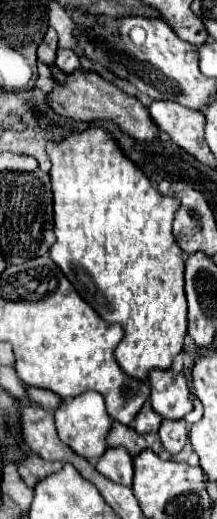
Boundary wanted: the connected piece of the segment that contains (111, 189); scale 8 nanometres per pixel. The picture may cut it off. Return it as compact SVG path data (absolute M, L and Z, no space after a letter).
M88 129L84 133L76 133L62 143L50 143L46 147L46 153L52 161L50 169L50 179L52 179L52 193L54 193L54 233L56 233L56 243L50 247L50 257L52 261L62 269L62 273L68 277L68 281L74 285L78 295L92 305L92 309L108 323L118 323L124 329L124 339L114 351L114 357L120 365L120 369L136 379L136 381L146 381L148 373L152 369L170 369L172 359L182 351L184 339L186 339L186 297L184 297L184 255L182 249L174 243L174 237L170 235L170 223L174 219L174 199L166 199L158 195L158 191L152 187L152 183L134 167L130 159L122 155L118 145L112 141L112 137L104 129Z

